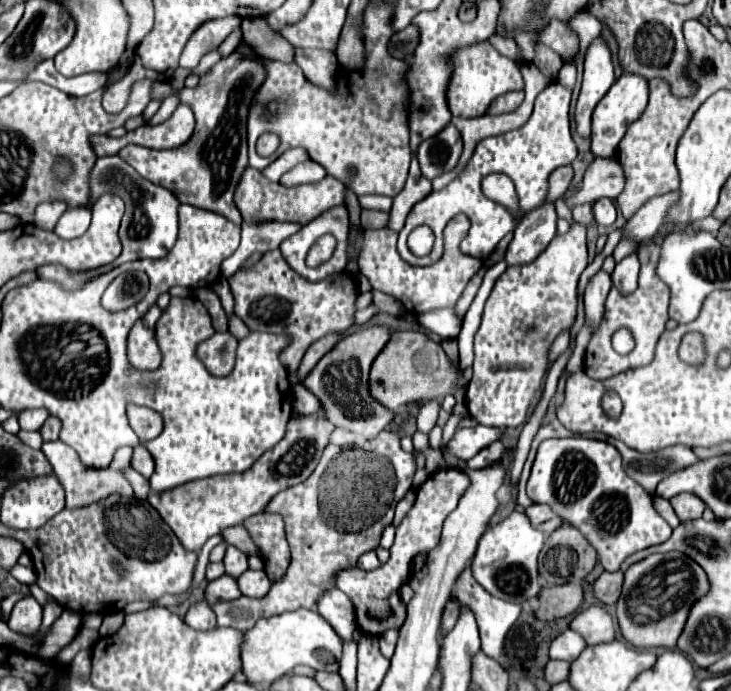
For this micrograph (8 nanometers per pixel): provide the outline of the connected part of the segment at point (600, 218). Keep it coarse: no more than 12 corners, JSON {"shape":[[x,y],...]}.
{"shape":[[610,199],[594,203],[598,225],[616,221],[616,207]]}

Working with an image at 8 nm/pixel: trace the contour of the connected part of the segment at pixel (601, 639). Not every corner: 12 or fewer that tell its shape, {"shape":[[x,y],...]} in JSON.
{"shape":[[604,605],[580,611],[570,623],[588,645],[616,639]]}

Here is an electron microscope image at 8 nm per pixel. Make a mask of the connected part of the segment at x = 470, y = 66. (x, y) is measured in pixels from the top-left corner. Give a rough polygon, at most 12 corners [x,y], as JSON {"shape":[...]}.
{"shape":[[488,41],[454,53],[452,115],[480,117],[524,87]]}

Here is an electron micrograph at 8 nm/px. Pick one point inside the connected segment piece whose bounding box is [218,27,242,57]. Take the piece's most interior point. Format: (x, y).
(235, 37)

